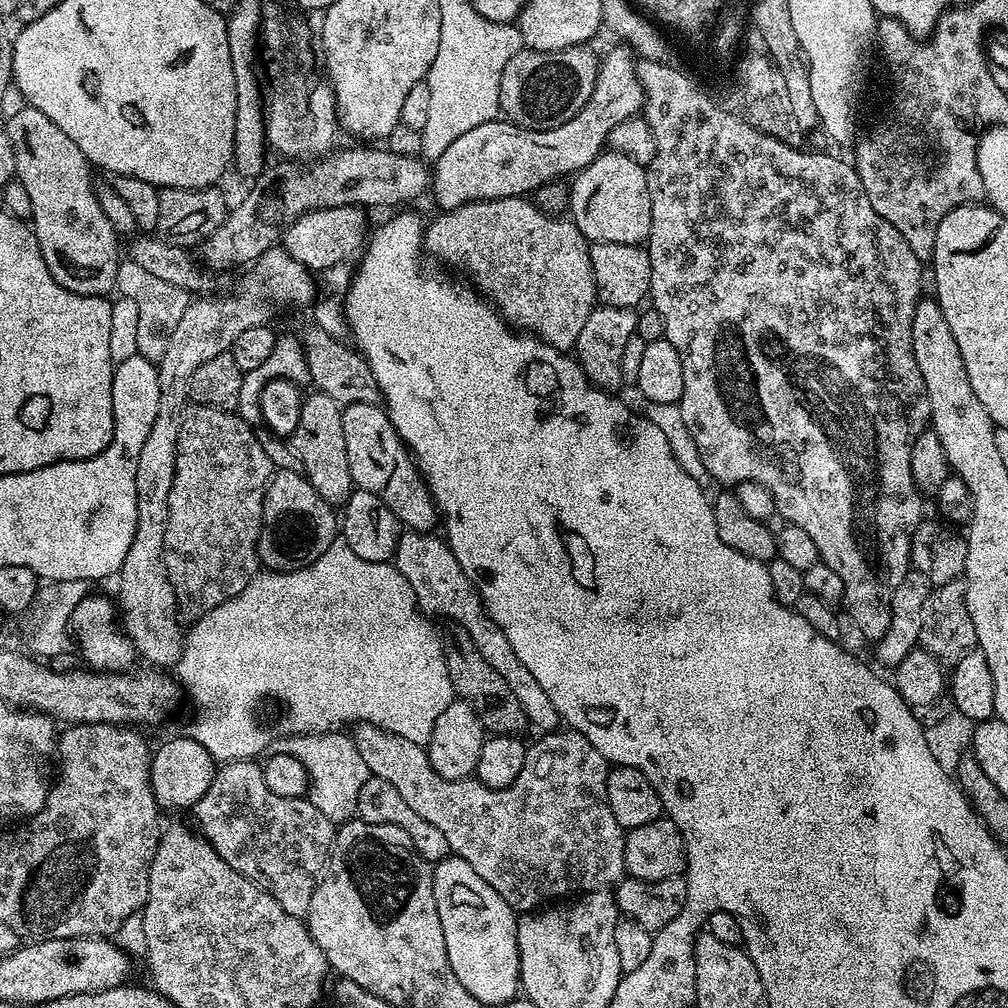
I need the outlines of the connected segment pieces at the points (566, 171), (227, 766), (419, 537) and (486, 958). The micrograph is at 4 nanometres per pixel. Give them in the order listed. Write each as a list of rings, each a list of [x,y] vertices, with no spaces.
[[[627,46],[619,47],[602,56],[594,94],[590,94],[590,102],[570,122],[562,122],[562,126],[550,130],[530,130],[507,118],[497,118],[455,139],[430,168],[430,196],[441,204],[439,207],[447,210],[479,200],[527,197],[539,193],[545,184],[581,172],[597,160],[605,151],[610,130],[644,107],[644,91],[636,77],[634,53]]]
[[[255,759],[229,760],[217,767],[214,782],[210,782],[210,790],[206,790],[206,794],[202,794],[196,803],[195,827],[218,855],[231,868],[238,870],[238,874],[250,878],[250,882],[260,888],[265,888],[278,902],[278,906],[286,910],[286,914],[304,918],[308,915],[310,898],[332,851],[334,823],[307,798],[286,798],[282,794],[274,794],[274,790],[266,786],[263,767],[256,763]]]
[[[401,531],[394,563],[397,570],[406,578],[406,582],[410,582],[416,595],[416,605],[421,612],[432,618],[449,616],[447,619],[451,623],[460,624],[466,630],[466,634],[470,634],[479,653],[498,670],[498,674],[502,674],[502,678],[506,678],[506,686],[514,690],[514,698],[518,698],[522,710],[526,710],[529,725],[533,729],[537,728],[537,733],[540,734],[557,731],[561,727],[562,718],[558,710],[554,710],[554,702],[550,702],[546,690],[538,686],[534,674],[530,674],[530,670],[526,670],[526,666],[518,662],[518,654],[510,650],[506,634],[502,634],[499,626],[488,619],[476,587],[470,582],[470,578],[466,578],[462,566],[458,566],[458,558],[454,558],[454,554],[448,549],[447,540],[432,532]]]
[[[449,855],[448,859],[435,865],[432,869],[432,885],[438,918],[442,922],[442,938],[446,938],[450,970],[458,974],[458,982],[462,982],[462,986],[466,986],[468,993],[482,1006],[503,1006],[506,1002],[517,999],[521,986],[516,909],[511,908],[506,898],[502,898],[502,894],[498,894],[498,890],[494,890],[494,886],[490,886],[490,882],[486,882],[482,874],[478,874],[478,870],[474,870],[474,866],[470,866],[470,862],[466,862],[461,856]]]

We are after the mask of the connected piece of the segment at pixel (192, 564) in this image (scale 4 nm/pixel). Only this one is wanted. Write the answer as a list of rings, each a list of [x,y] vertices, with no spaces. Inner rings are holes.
[[[189,403],[180,413],[180,433],[178,434],[178,450],[176,451],[176,469],[174,470],[174,486],[170,486],[170,502],[168,503],[168,521],[164,535],[164,565],[170,586],[176,595],[176,603],[180,606],[193,604],[196,610],[207,610],[234,598],[252,581],[261,567],[260,555],[256,553],[256,543],[262,530],[262,510],[264,495],[268,489],[268,481],[272,479],[273,464],[259,445],[254,428],[247,424],[235,411],[223,408],[211,408],[205,404]]]

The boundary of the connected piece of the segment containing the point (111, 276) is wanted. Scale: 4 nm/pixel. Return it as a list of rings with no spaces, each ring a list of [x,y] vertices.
[[[25,106],[14,118],[6,121],[10,142],[16,151],[16,179],[26,186],[30,194],[32,218],[30,227],[36,233],[36,241],[42,250],[42,258],[46,258],[46,266],[50,274],[66,290],[83,296],[107,297],[116,287],[116,275],[122,259],[122,252],[116,249],[118,237],[114,226],[102,214],[102,206],[98,206],[96,188],[92,184],[92,172],[88,159],[70,142],[70,137],[62,134],[42,110]]]

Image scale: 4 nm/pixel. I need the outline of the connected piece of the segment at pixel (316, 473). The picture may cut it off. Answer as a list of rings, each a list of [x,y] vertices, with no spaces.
[[[312,390],[303,397],[301,417],[297,429],[291,434],[290,445],[302,462],[301,472],[330,505],[342,506],[354,491],[350,478],[350,462],[346,462],[346,438],[342,435],[342,408],[326,393]]]

